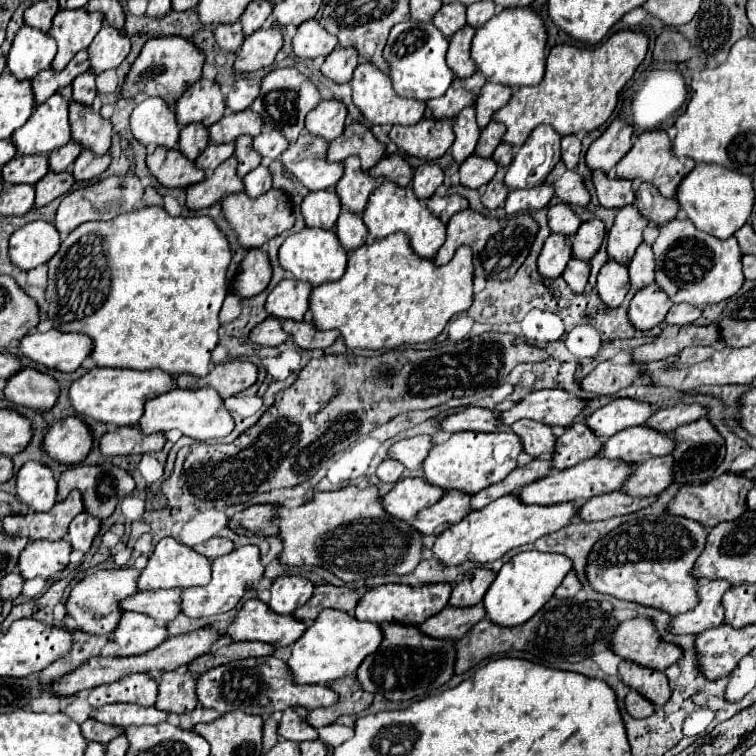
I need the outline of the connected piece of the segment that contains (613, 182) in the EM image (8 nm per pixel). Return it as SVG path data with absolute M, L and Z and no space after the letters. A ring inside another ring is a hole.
M593 171L593 185L599 197L599 203L607 209L621 209L635 201L633 181L609 177L605 173Z

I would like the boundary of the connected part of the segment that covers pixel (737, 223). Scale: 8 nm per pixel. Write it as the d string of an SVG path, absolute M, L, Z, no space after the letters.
M701 163L679 183L675 199L679 201L679 207L687 213L687 219L691 219L701 231L711 233L719 239L727 239L737 229L741 229L751 215L753 185L751 177L747 175L723 169L721 165Z

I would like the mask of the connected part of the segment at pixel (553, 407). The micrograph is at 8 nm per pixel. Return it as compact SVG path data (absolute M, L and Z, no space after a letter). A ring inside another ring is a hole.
M541 389L529 393L513 409L499 415L505 427L511 427L519 419L533 419L545 425L569 427L571 421L587 407L585 399L571 397L565 389Z

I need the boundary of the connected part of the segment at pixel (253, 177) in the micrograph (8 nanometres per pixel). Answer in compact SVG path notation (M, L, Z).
M259 165L257 169L253 169L251 173L247 173L243 177L243 185L245 185L245 193L253 199L253 197L259 197L261 193L269 191L271 189L271 173L267 167Z

